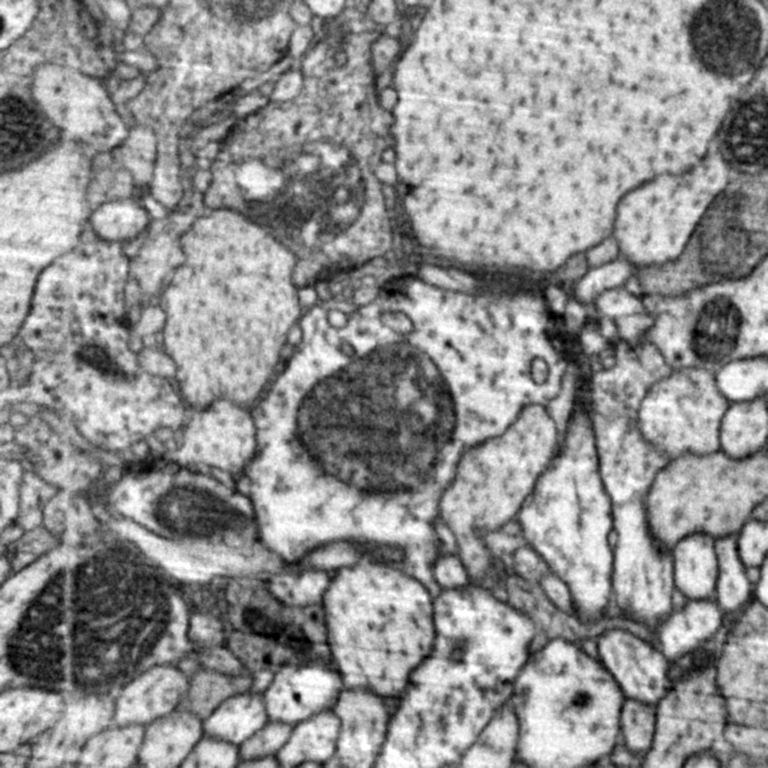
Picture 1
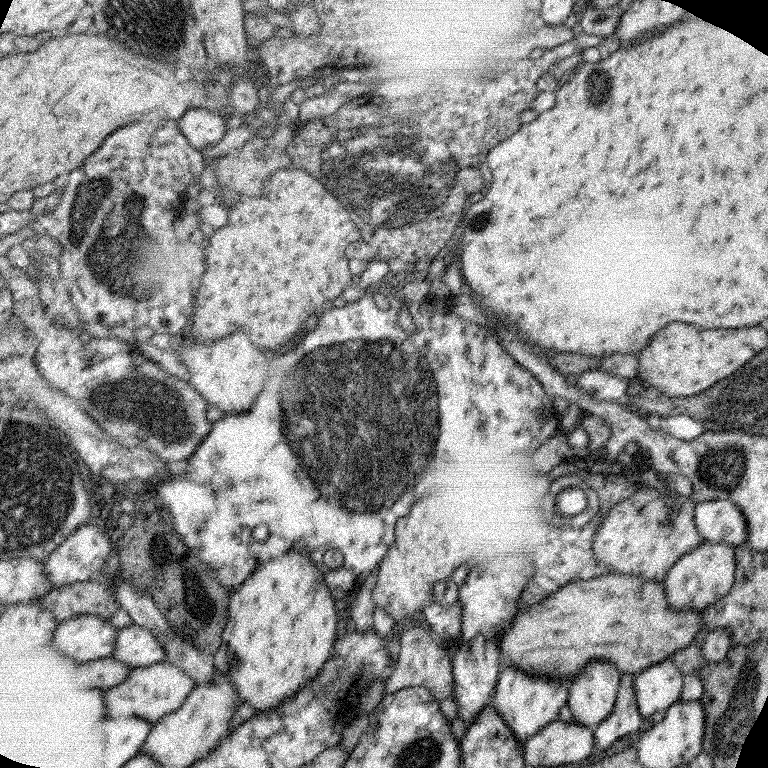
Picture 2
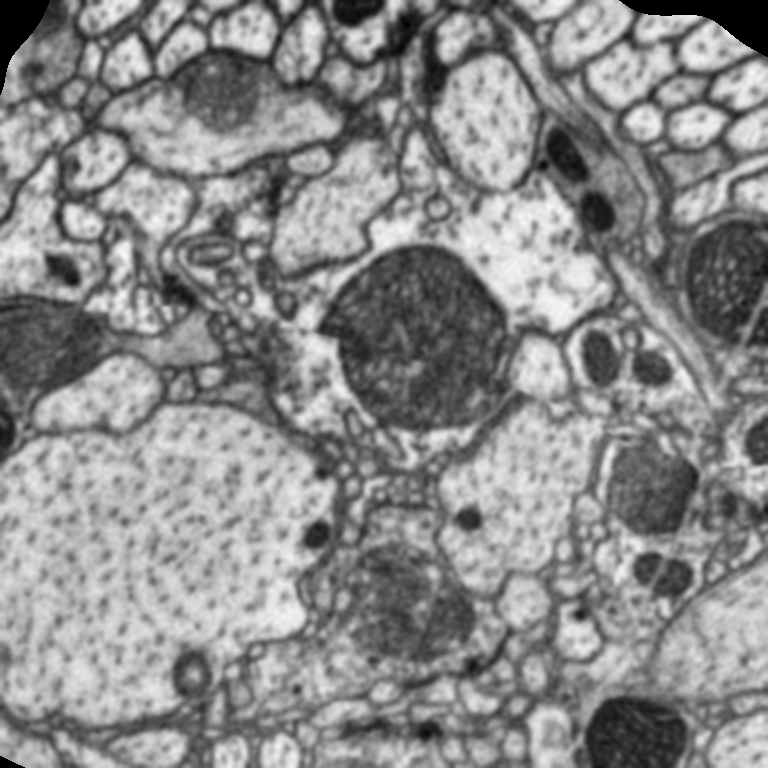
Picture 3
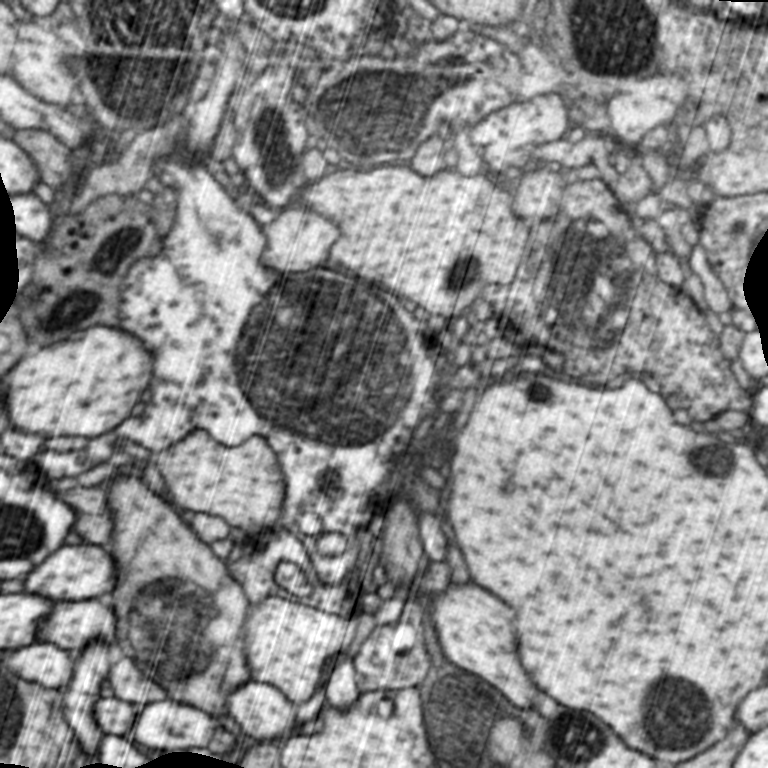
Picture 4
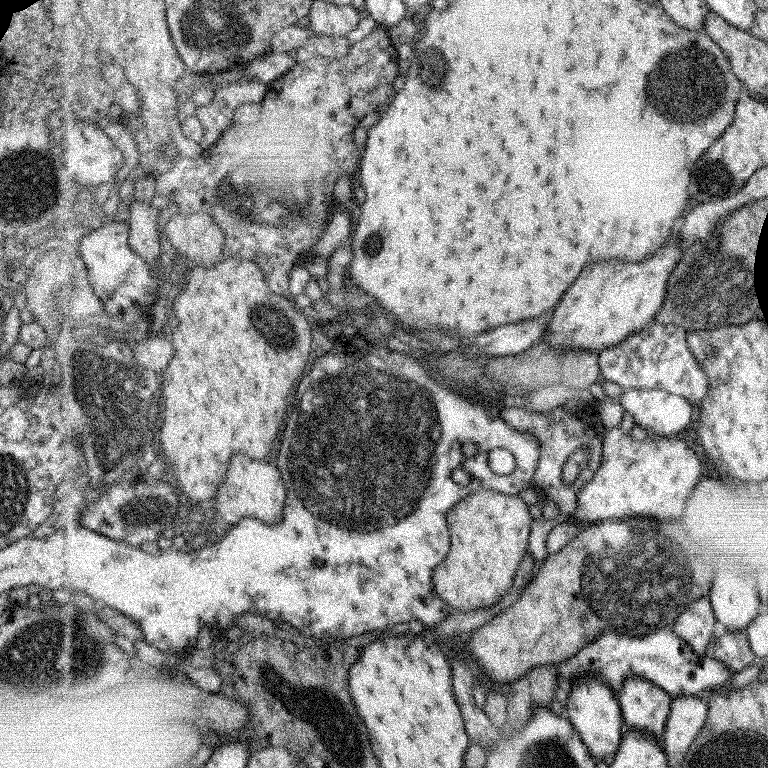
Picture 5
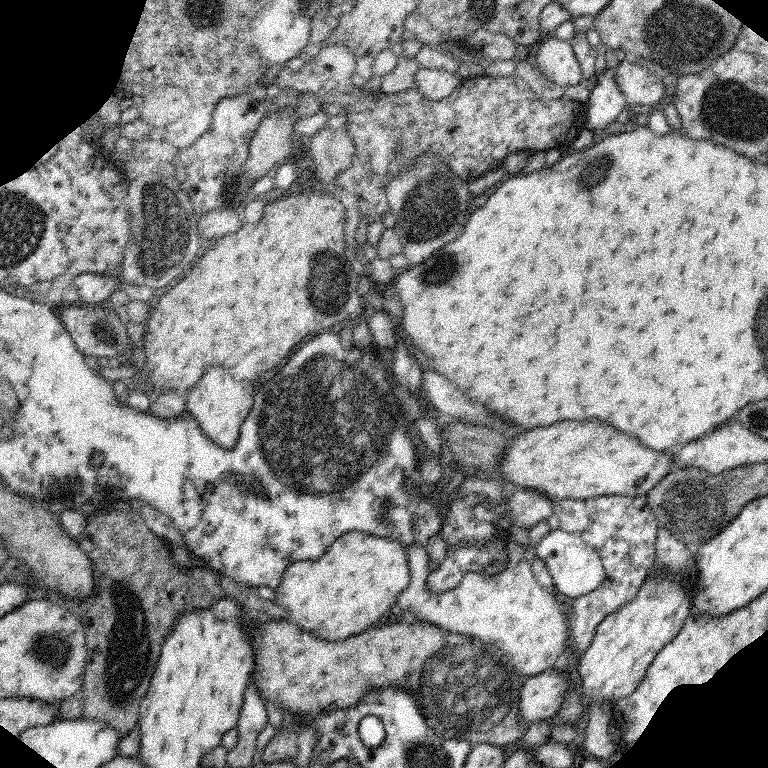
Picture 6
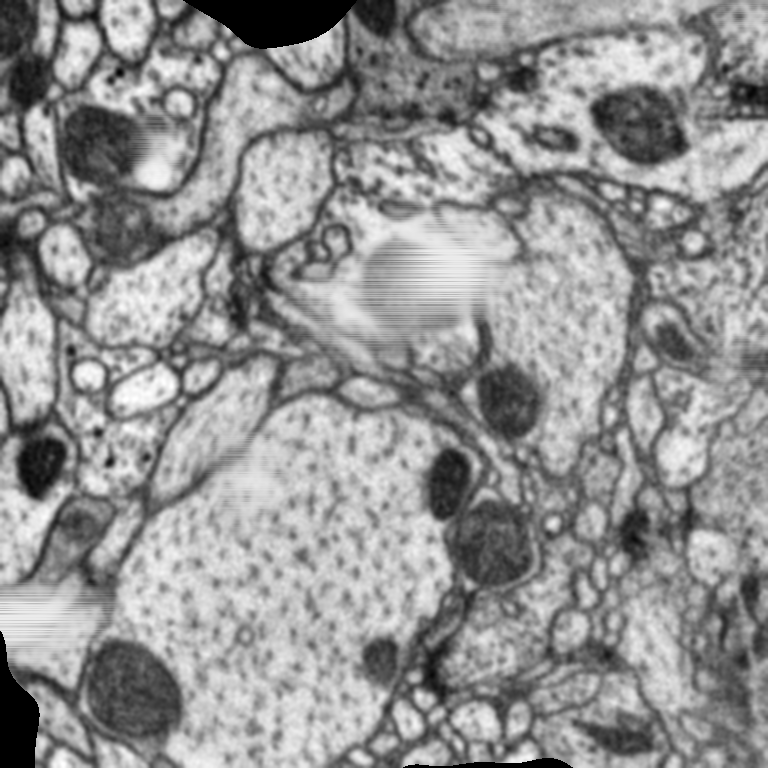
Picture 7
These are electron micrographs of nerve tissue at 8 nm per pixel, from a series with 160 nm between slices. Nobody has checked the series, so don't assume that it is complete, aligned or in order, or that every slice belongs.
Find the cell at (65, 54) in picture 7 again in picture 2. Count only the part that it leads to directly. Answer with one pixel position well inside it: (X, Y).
(528, 703)

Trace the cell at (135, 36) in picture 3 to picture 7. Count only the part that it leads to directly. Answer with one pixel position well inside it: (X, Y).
(15, 175)

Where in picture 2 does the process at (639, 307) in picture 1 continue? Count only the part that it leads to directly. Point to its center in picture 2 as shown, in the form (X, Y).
(684, 428)

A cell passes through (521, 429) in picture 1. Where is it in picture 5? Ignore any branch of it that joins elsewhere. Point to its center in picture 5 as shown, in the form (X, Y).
(490, 531)

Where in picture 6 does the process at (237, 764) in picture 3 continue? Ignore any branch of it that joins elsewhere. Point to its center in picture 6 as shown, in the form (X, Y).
(607, 105)

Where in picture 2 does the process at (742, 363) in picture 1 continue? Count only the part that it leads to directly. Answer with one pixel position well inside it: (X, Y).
(720, 521)

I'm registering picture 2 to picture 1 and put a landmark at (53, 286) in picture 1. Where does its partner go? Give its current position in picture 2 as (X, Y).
(126, 143)

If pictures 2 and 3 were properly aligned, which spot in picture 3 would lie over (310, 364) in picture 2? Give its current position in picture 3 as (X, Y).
(488, 401)

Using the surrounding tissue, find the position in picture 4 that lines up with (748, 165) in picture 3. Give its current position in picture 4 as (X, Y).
(42, 117)

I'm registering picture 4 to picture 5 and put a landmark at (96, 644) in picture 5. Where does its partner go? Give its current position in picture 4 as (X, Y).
(142, 80)

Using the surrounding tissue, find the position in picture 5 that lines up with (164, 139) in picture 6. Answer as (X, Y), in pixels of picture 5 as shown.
(61, 321)

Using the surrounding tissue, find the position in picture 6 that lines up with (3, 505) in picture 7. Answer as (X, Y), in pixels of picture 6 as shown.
(722, 574)

